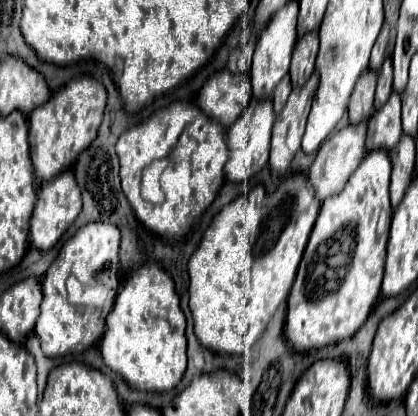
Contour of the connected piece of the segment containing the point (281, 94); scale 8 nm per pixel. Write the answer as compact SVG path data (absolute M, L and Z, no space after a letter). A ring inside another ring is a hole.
M286 75L286 77L280 81L280 85L276 87L274 95L272 95L272 101L274 101L274 111L276 111L276 113L280 113L280 111L282 111L282 107L286 105L286 99L288 99L290 91L292 91L292 85L290 85L290 77Z

